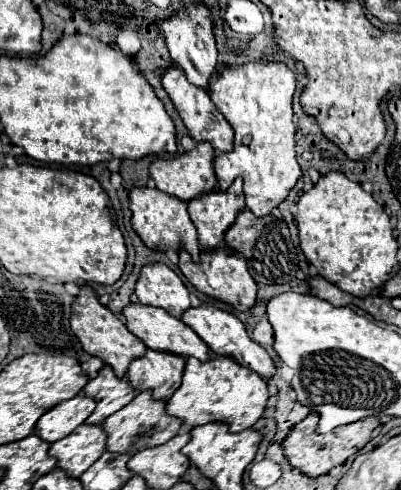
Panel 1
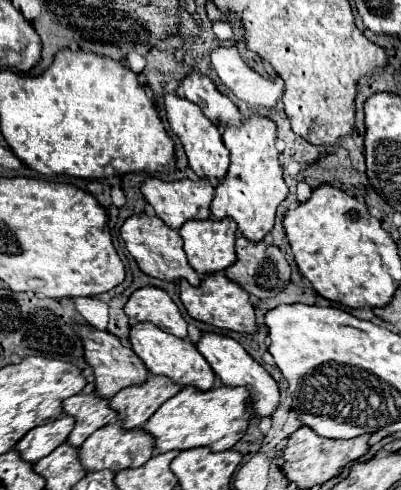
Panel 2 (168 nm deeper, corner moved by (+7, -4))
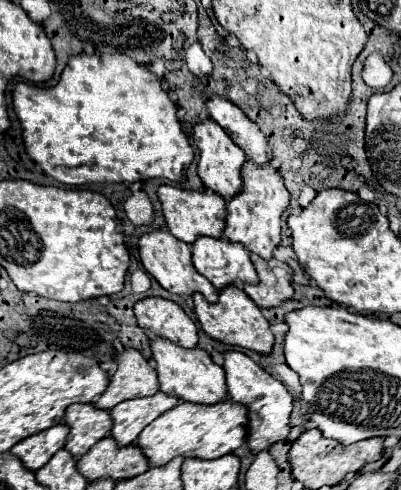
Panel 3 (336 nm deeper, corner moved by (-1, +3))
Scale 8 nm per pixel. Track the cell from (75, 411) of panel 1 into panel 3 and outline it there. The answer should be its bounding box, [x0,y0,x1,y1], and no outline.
[12,424,70,472]

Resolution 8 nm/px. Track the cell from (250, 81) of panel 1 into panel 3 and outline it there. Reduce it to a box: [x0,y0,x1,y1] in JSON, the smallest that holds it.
[222,160,290,258]

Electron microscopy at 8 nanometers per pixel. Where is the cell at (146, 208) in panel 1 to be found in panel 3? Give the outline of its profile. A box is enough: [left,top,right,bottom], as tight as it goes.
[138,228,218,302]

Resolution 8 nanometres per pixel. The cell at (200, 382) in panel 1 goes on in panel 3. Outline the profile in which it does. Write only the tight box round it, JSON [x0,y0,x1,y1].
[136,400,248,466]

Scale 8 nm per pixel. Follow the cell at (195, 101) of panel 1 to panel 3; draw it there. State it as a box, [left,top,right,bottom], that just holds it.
[192,118,246,198]

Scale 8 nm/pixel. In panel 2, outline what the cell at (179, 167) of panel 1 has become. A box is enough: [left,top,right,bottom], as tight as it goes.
[142,177,214,229]

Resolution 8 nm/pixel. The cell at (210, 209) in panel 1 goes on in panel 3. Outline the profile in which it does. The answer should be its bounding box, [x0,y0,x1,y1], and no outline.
[192,236,256,290]

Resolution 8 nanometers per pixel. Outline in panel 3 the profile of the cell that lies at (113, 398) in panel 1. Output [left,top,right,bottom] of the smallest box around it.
[64,404,112,458]

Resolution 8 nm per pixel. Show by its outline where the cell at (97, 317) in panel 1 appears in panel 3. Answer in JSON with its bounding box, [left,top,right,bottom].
[96,348,158,410]

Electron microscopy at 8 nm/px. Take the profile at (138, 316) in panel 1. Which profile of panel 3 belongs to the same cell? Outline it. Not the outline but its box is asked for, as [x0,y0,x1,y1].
[150,336,226,404]

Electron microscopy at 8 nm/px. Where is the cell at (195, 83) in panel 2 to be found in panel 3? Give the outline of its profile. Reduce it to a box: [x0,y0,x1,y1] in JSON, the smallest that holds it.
[206,96,272,164]

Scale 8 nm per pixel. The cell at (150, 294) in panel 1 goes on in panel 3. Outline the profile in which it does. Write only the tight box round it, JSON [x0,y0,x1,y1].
[134,296,198,348]

